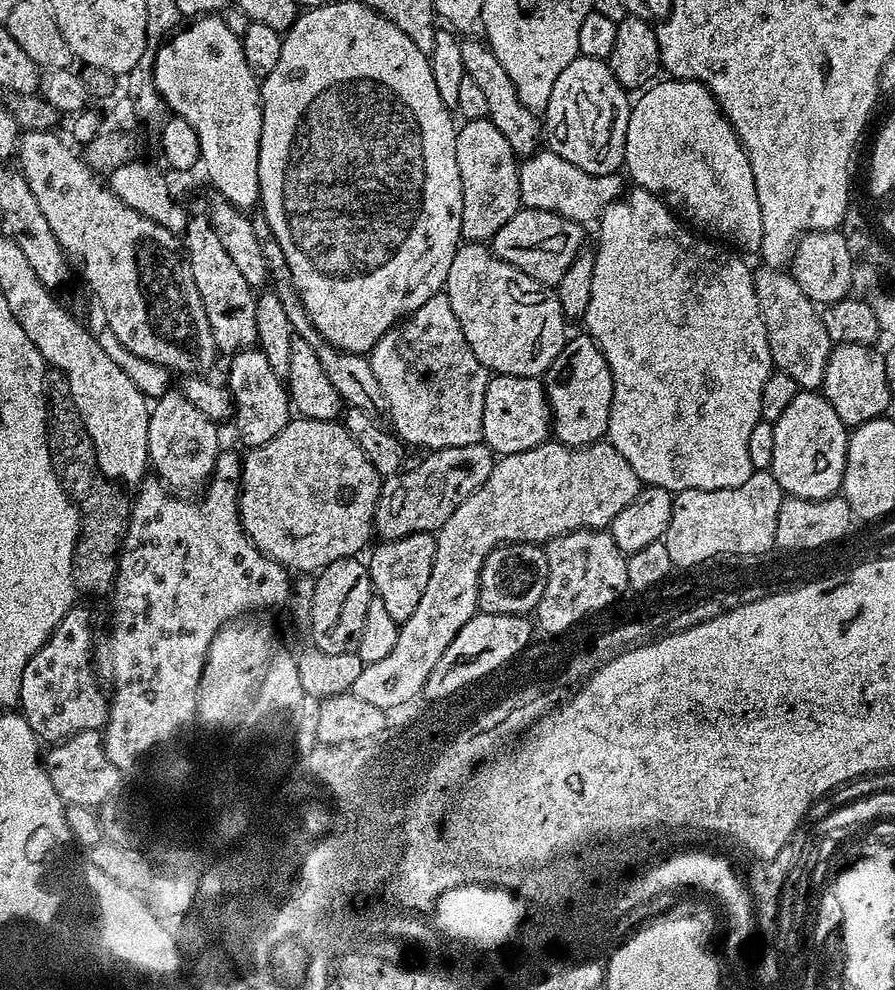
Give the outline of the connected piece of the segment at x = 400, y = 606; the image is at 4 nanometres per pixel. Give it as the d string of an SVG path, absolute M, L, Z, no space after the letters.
M431 532L410 533L397 540L385 540L371 549L372 557L367 557L368 573L372 579L375 599L386 606L390 618L402 622L414 614L422 594L426 591L426 582L430 582L430 570L434 570L434 550L436 537Z

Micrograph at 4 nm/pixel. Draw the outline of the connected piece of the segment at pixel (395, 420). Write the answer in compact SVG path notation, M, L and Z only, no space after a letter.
M442 290L434 298L422 302L422 306L418 306L418 310L414 310L411 316L395 324L386 334L382 334L382 338L378 338L376 345L372 347L370 359L374 374L378 378L378 386L382 386L387 419L392 419L392 424L390 423L391 431L395 432L404 441L405 445L412 446L412 444L417 444L418 447L424 448L423 450L433 450L446 447L470 446L483 441L482 406L486 406L486 386L490 379L490 373L487 368L482 366L482 362L478 362L478 358L474 358L474 350L470 350L470 346L466 342L466 334L462 334L462 326L458 326L458 318L454 318L454 310L450 310L450 298L447 292Z

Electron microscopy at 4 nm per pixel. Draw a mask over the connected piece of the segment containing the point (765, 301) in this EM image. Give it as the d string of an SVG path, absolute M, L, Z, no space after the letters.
M767 266L761 269L761 272L755 273L756 293L758 294L758 306L762 310L762 318L766 322L766 338L770 338L773 365L779 371L790 374L790 378L794 378L797 389L819 389L824 383L826 362L834 347L830 334L826 334L823 315L818 311L817 305L813 304L810 298L806 298L806 294L802 294L802 286L798 286L798 282L787 271Z

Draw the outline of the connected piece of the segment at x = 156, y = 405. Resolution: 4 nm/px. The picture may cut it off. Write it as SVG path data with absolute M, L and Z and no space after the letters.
M168 390L155 397L148 414L148 463L151 471L169 489L199 489L211 477L216 458L222 451L220 432L216 428L219 428L217 421L202 414L179 390Z

